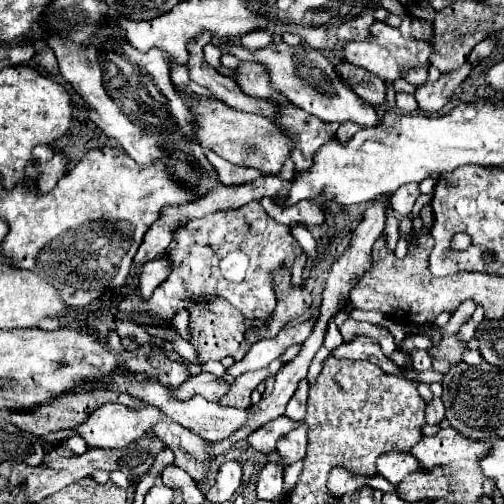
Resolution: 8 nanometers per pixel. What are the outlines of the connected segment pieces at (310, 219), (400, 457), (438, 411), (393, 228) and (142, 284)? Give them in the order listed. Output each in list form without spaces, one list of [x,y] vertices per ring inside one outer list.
[[[265,197],[265,199],[261,199],[261,205],[269,217],[273,217],[277,223],[283,223],[283,225],[293,225],[293,223],[323,225],[325,223],[325,215],[317,207],[315,201],[299,201],[297,205],[281,207],[281,205],[277,205],[275,199]]]
[[[383,453],[377,461],[377,475],[387,479],[391,485],[399,485],[399,481],[415,471],[419,471],[419,463],[409,453]]]
[[[433,397],[433,399],[427,403],[425,415],[427,415],[427,425],[439,425],[439,421],[445,417],[443,401],[441,401],[439,397]]]
[[[393,217],[387,219],[385,233],[387,233],[387,247],[389,247],[389,249],[395,249],[395,245],[397,245],[397,237],[399,237],[399,225],[393,221]]]
[[[167,255],[145,263],[143,271],[139,275],[139,295],[143,299],[149,299],[153,295],[153,291],[169,277],[169,273],[171,273],[171,265],[169,265]]]

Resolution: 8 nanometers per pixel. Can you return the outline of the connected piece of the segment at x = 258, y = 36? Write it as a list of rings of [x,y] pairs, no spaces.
[[[255,29],[251,33],[243,33],[243,37],[239,41],[245,49],[255,51],[255,49],[261,49],[263,45],[269,45],[273,41],[273,35],[267,33],[267,29]]]

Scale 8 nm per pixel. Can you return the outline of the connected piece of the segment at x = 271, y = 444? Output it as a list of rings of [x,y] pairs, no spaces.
[[[281,415],[281,417],[277,417],[275,421],[269,421],[267,425],[259,427],[255,433],[251,433],[251,435],[247,437],[247,443],[249,443],[253,449],[261,451],[261,453],[269,453],[269,451],[275,449],[277,441],[279,441],[283,435],[287,435],[291,429],[295,429],[297,425],[299,425],[297,421],[289,419],[287,415]]]

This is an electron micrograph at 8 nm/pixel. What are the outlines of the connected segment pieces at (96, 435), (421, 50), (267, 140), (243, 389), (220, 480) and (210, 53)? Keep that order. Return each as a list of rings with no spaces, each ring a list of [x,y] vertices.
[[[107,403],[107,405],[101,405],[99,409],[91,411],[89,417],[77,425],[77,427],[71,427],[85,443],[87,447],[99,447],[99,449],[121,449],[125,445],[129,445],[131,441],[147,435],[151,431],[151,427],[163,419],[165,415],[155,409],[155,407],[145,407],[141,411],[131,411],[129,407],[125,405],[117,405],[117,403]]]
[[[375,23],[371,25],[371,37],[367,41],[351,41],[343,47],[343,59],[351,65],[363,67],[365,71],[377,75],[379,79],[383,79],[385,83],[391,83],[395,79],[401,77],[401,67],[405,63],[413,65],[413,67],[421,67],[429,63],[429,55],[431,55],[431,45],[427,41],[419,41],[419,39],[405,39],[399,29],[389,27],[387,23]]]
[[[199,95],[199,103],[191,109],[195,121],[195,139],[201,147],[215,151],[219,157],[233,165],[255,167],[263,175],[277,175],[283,161],[291,155],[291,141],[269,121],[255,113],[245,113],[223,105],[221,101]]]
[[[275,359],[267,369],[261,371],[253,371],[253,373],[245,373],[241,377],[237,377],[229,389],[229,393],[219,401],[223,407],[239,407],[239,409],[247,409],[249,401],[251,401],[251,393],[257,389],[257,385],[261,381],[265,381],[267,377],[275,377],[277,371],[283,367],[281,359]]]
[[[237,461],[223,463],[219,467],[215,485],[205,493],[207,501],[211,501],[211,503],[225,503],[225,501],[229,501],[233,497],[233,493],[239,489],[241,477],[243,477],[241,463],[237,463]]]
[[[207,43],[207,45],[203,47],[203,55],[205,55],[205,61],[207,61],[211,67],[218,69],[222,66],[221,63],[219,63],[219,57],[222,55],[221,49],[215,47],[213,43]]]

